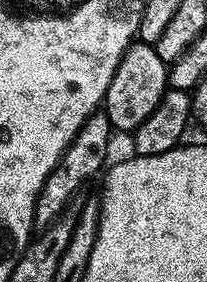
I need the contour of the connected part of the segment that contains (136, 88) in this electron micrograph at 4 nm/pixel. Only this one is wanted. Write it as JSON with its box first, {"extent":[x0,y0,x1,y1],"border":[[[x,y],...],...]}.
{"extent":[102,40,169,131],"border":[[[139,40],[133,41],[118,64],[114,80],[110,80],[110,88],[102,103],[102,113],[110,120],[113,131],[136,130],[138,124],[142,124],[150,116],[150,112],[158,108],[158,102],[162,100],[164,91],[169,89],[168,67],[169,63],[164,62],[162,56],[158,56],[155,46]]]}

